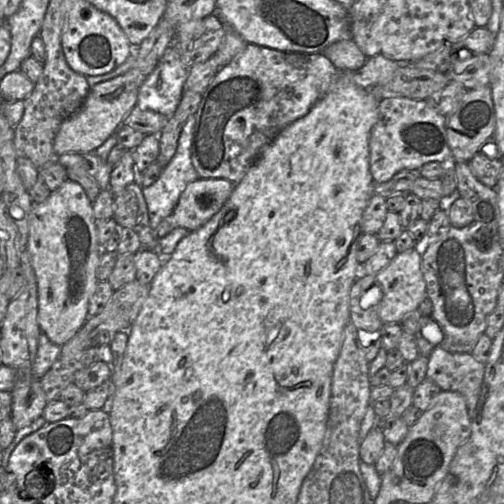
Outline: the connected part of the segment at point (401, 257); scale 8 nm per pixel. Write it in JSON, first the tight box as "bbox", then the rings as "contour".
{"bbox":[376,247,426,324],"contour":[[[421,247],[397,253],[394,259],[376,275],[377,285],[383,291],[379,316],[383,324],[401,323],[410,312],[417,310],[426,294],[426,283],[422,273]]]}

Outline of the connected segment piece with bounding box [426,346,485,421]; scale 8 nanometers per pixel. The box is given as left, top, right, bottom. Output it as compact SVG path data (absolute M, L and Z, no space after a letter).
M441 346L435 347L428 359L426 378L436 383L443 391L455 391L463 395L472 421L479 402L485 365L478 362L471 353L450 352Z

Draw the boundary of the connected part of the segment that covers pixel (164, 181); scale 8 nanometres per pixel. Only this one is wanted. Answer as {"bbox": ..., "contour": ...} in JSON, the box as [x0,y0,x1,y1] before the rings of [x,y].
{"bbox":[142,115,200,230],"contour":[[[195,115],[187,119],[180,133],[175,154],[159,178],[151,186],[142,187],[150,227],[153,230],[173,212],[186,187],[200,178],[191,159],[195,123]]]}

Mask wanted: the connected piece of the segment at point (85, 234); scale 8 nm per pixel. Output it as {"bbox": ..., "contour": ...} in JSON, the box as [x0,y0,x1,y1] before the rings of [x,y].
{"bbox":[28,179,102,346],"contour":[[[67,179],[60,188],[50,193],[46,201],[33,204],[29,215],[28,250],[37,282],[37,321],[40,330],[51,342],[62,346],[88,318],[89,301],[98,284],[97,269],[102,253],[102,247],[97,243],[93,202],[79,183]]]}

